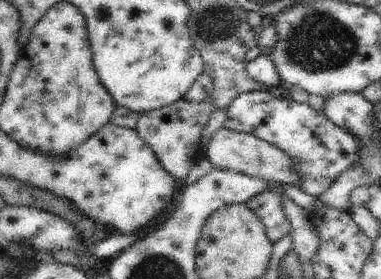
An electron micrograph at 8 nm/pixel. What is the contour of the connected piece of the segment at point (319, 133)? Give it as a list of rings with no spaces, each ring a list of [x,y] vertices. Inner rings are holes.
[[[252,90],[235,97],[226,108],[226,113],[226,121],[223,125],[226,129],[238,131],[238,133],[252,134],[254,137],[258,137],[258,139],[278,147],[280,151],[284,151],[292,159],[292,169],[302,177],[302,183],[300,183],[298,189],[308,195],[320,197],[324,191],[330,189],[330,185],[348,167],[358,165],[358,159],[360,159],[360,139],[352,131],[332,123],[323,111],[320,112],[314,109],[308,102],[299,103],[291,100],[289,97],[276,97],[268,90]]]

